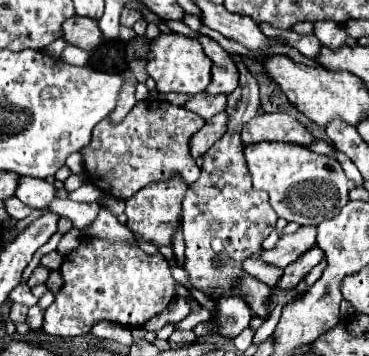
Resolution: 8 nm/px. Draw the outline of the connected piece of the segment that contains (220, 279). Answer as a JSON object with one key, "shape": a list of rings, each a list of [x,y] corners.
{"shape":[[[236,60],[236,66],[240,70],[240,84],[228,94],[228,130],[204,154],[200,178],[188,186],[182,202],[182,232],[186,240],[184,268],[190,274],[192,284],[210,298],[230,288],[232,280],[242,270],[242,262],[262,250],[262,240],[274,230],[278,220],[268,202],[268,194],[254,190],[248,164],[244,162],[240,130],[258,114],[260,98],[254,76],[240,60]]]}

